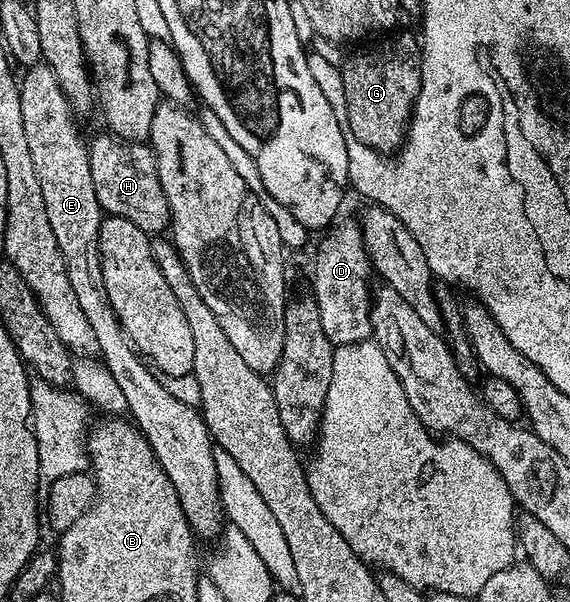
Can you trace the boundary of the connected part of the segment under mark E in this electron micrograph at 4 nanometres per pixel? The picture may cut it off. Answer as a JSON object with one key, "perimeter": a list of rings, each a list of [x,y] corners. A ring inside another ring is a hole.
{"perimeter":[[[37,66],[29,67],[23,74],[24,80],[22,76],[19,81],[22,122],[26,129],[26,142],[30,145],[30,158],[38,174],[38,186],[42,186],[46,218],[50,218],[50,230],[54,230],[58,250],[62,250],[65,270],[70,274],[70,287],[78,297],[78,306],[82,306],[86,322],[90,322],[94,336],[98,338],[99,357],[126,398],[127,415],[144,433],[162,470],[166,470],[166,478],[170,478],[170,486],[174,486],[178,502],[182,502],[182,510],[193,533],[202,540],[212,540],[216,535],[217,539],[226,528],[226,509],[220,497],[212,436],[197,409],[186,406],[186,402],[178,402],[174,394],[166,391],[160,376],[132,347],[131,340],[114,314],[114,306],[110,306],[110,298],[102,282],[98,246],[102,209],[98,196],[94,194],[94,178],[90,178],[88,144],[76,129],[77,117],[52,71],[47,66]]]}

